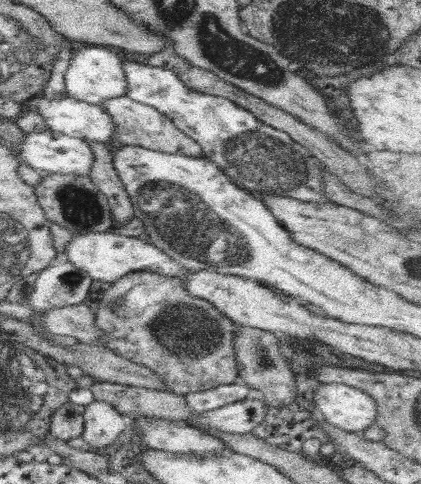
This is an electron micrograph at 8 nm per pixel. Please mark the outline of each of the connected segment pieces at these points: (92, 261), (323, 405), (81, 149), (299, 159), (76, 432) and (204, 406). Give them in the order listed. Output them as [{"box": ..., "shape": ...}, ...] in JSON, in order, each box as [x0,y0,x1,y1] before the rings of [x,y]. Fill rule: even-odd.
[{"box":[64,232,188,283],"shape":[[[90,232],[72,234],[72,239],[64,249],[67,262],[85,271],[94,281],[114,283],[118,278],[138,270],[148,270],[156,275],[170,276],[183,281],[188,271],[178,262],[172,261],[157,246],[150,244],[147,239],[133,236],[122,236],[112,232]]]},{"box":[314,382,378,433],"shape":[[[328,382],[314,390],[315,411],[332,426],[349,433],[365,431],[377,418],[378,408],[374,398],[346,384]]]},{"box":[12,131,94,176],"shape":[[[34,131],[24,133],[20,143],[12,148],[12,151],[19,158],[21,164],[26,164],[34,170],[46,173],[76,174],[90,176],[90,167],[94,161],[94,154],[90,150],[86,140],[70,135],[48,131]]]},{"box":[122,62,330,203],"shape":[[[124,62],[122,64],[128,84],[126,96],[136,102],[153,106],[158,112],[166,115],[187,137],[194,139],[200,146],[202,156],[216,163],[236,186],[242,187],[253,195],[286,195],[304,202],[324,203],[330,201],[322,194],[322,167],[305,146],[298,144],[283,130],[268,126],[260,122],[251,112],[236,106],[227,98],[202,94],[187,87],[173,70],[158,68],[138,62]]]},{"box":[50,402,84,441],"shape":[[[66,402],[52,417],[50,435],[63,441],[78,438],[84,432],[84,406]]]},{"box":[184,383,252,413],"shape":[[[237,383],[220,385],[208,390],[194,391],[184,395],[184,403],[192,413],[215,410],[246,398],[251,398],[252,390]]]}]

